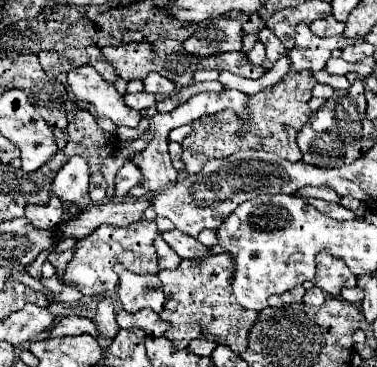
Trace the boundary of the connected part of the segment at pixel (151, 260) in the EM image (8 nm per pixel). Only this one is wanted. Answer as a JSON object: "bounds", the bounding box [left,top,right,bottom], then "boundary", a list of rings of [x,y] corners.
{"bounds":[64,220,158,296],"boundary":[[[140,220],[130,226],[100,226],[94,230],[94,234],[78,240],[72,248],[72,260],[68,262],[64,270],[64,282],[66,286],[78,288],[84,296],[102,296],[110,294],[118,286],[118,276],[114,272],[114,264],[124,264],[130,272],[136,274],[158,274],[156,264],[156,250],[154,250],[154,238],[158,236],[156,222]]]}

